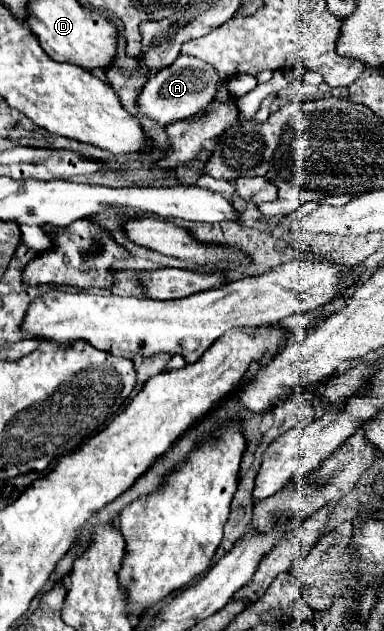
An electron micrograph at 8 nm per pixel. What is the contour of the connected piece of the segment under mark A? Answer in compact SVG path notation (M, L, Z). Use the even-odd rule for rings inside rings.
M180 55L170 67L154 73L140 93L142 97L136 101L138 111L142 111L144 117L150 117L158 125L170 125L192 117L200 105L208 105L212 93L216 93L216 71L208 63L196 61L196 57Z

